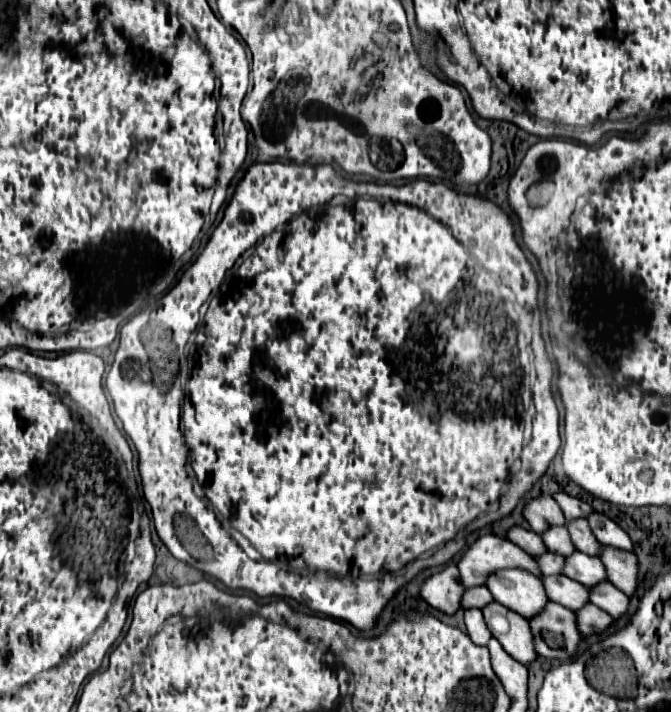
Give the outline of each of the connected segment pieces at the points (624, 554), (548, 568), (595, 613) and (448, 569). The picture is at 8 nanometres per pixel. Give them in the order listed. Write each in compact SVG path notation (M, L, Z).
M602 545L598 557L606 567L606 579L626 595L632 595L636 591L636 573L638 573L636 555L624 549Z
M542 553L538 557L534 557L538 567L540 567L540 573L542 575L554 575L554 573L562 573L562 567L564 567L564 557L558 555L558 553Z
M586 603L582 609L576 611L576 625L578 625L580 633L584 633L584 635L600 633L610 623L612 623L612 617L608 613L604 613L602 609L596 609L596 605L592 605L592 603Z
M446 565L442 571L424 579L420 587L420 595L430 607L440 609L442 613L454 613L460 607L460 597L464 587L458 581L456 565Z

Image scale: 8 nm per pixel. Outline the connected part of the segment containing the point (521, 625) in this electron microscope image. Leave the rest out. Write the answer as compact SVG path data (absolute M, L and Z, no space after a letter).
M496 601L488 603L482 609L482 613L484 613L486 619L490 615L494 615L494 613L506 615L506 619L508 619L508 623L510 623L512 629L506 635L496 637L496 639L502 643L502 647L504 647L504 651L508 651L508 655L512 655L516 661L520 661L524 665L528 665L530 661L534 661L538 657L536 651L534 651L534 647L532 647L532 633L530 633L530 625L528 625L526 617L518 615L512 609L506 609L504 605L500 605Z

